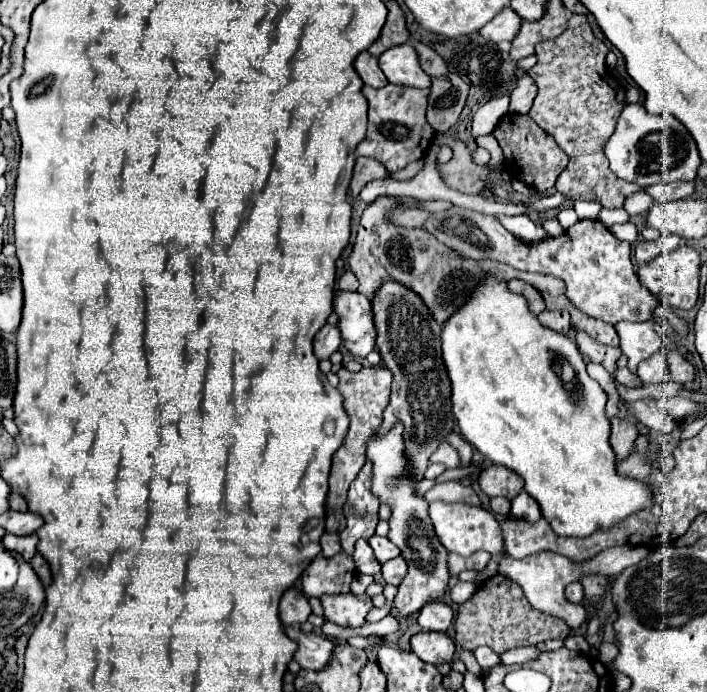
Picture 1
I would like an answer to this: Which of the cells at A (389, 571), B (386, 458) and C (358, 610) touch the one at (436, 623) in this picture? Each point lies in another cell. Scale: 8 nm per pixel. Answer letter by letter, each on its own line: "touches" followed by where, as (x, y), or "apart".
A: apart
B: touches (427, 603)
C: apart

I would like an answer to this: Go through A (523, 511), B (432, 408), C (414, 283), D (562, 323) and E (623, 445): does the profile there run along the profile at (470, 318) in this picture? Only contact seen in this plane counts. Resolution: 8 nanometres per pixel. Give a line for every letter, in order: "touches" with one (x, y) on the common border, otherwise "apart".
A: touches (534, 499)
B: touches (446, 375)
C: touches (471, 291)
D: touches (551, 327)
E: touches (610, 444)

